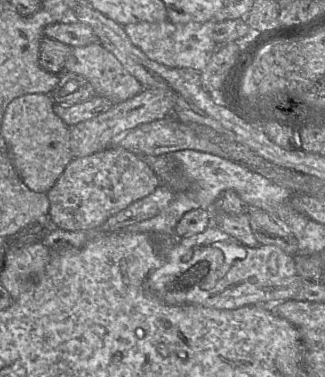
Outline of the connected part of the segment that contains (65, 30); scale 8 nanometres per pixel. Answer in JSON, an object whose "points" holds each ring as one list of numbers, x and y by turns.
{"points":[[75,20,48,25,44,35,70,47,83,47,98,42,91,27]]}

